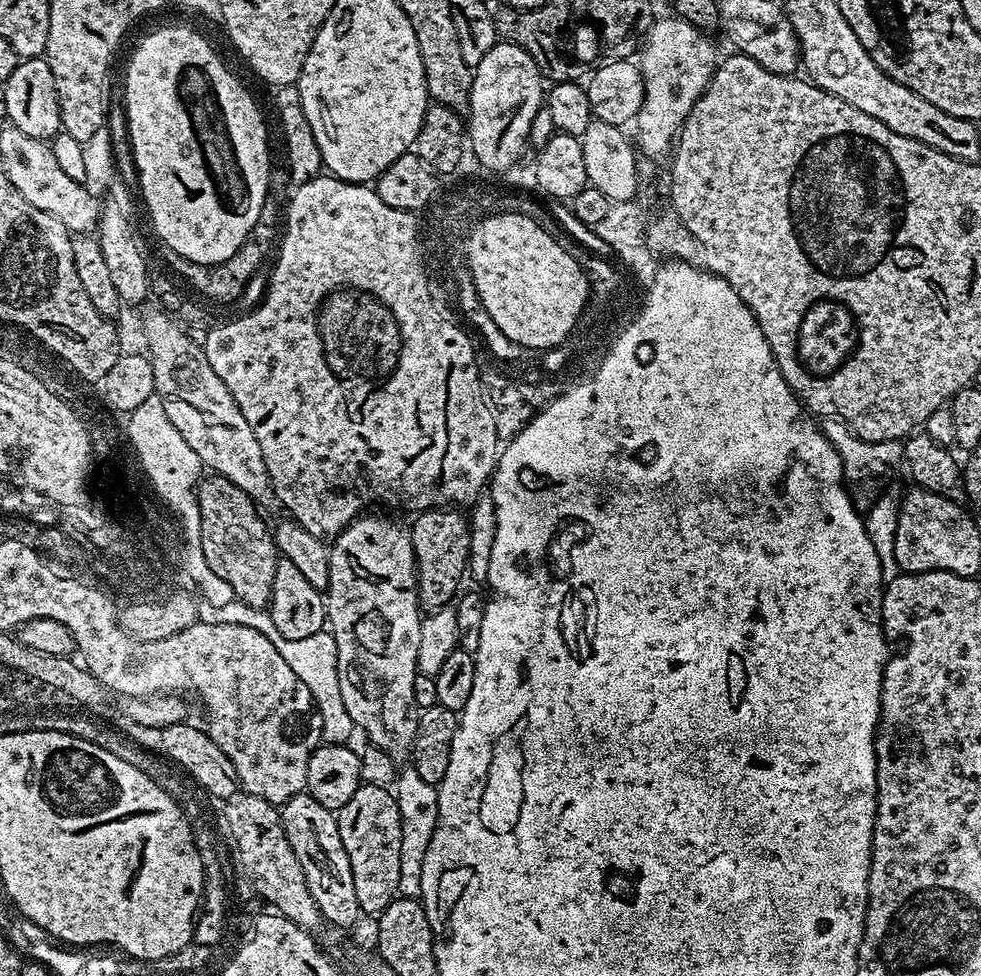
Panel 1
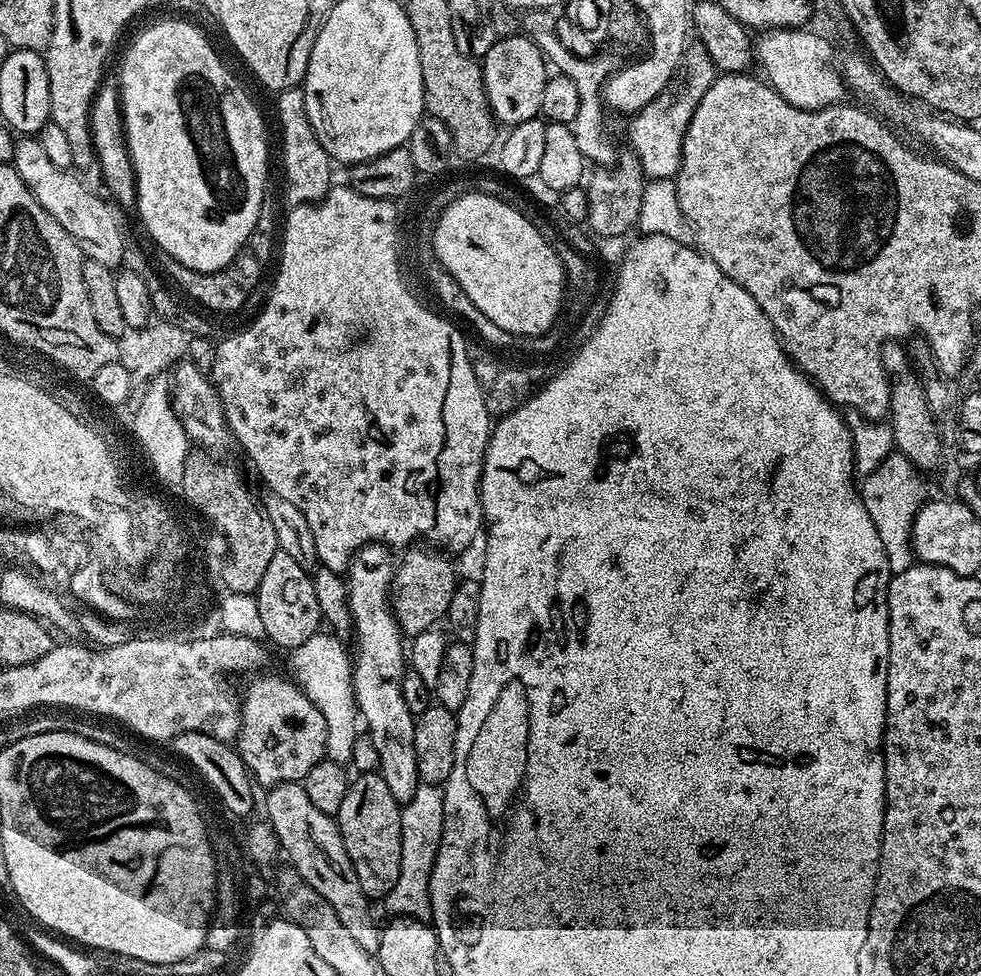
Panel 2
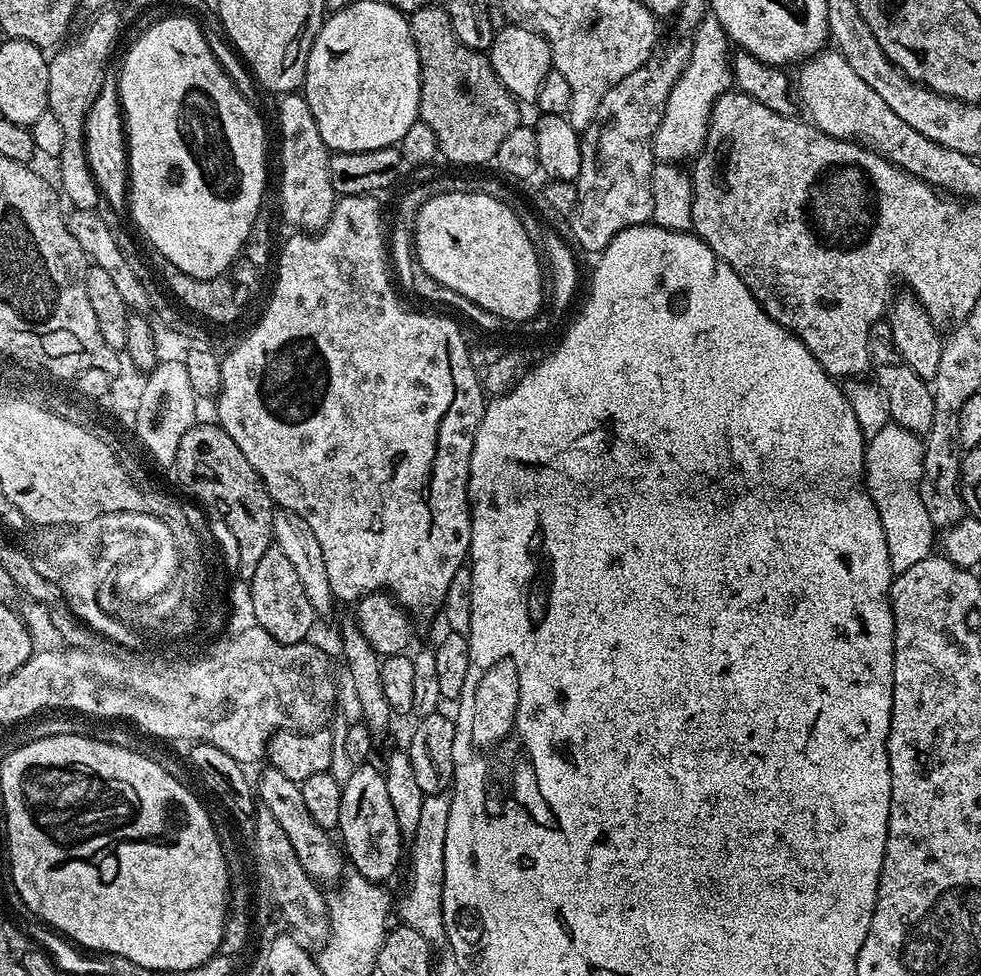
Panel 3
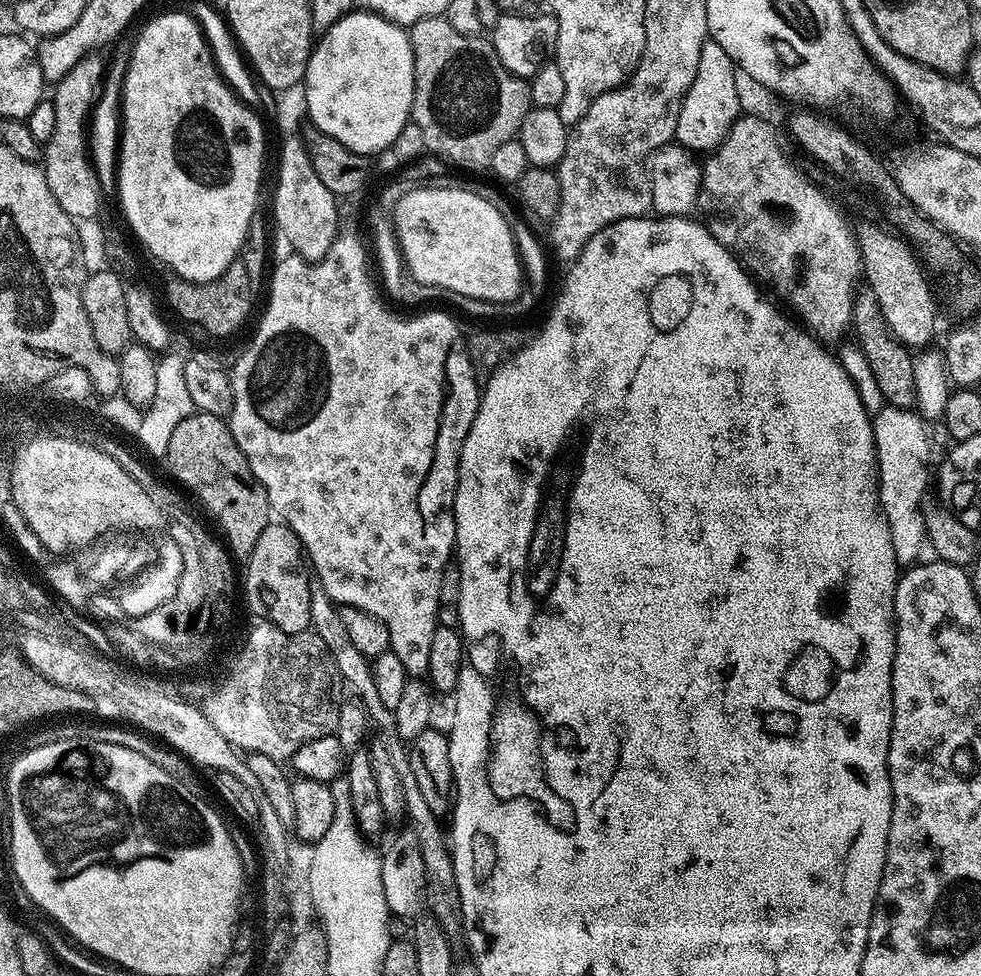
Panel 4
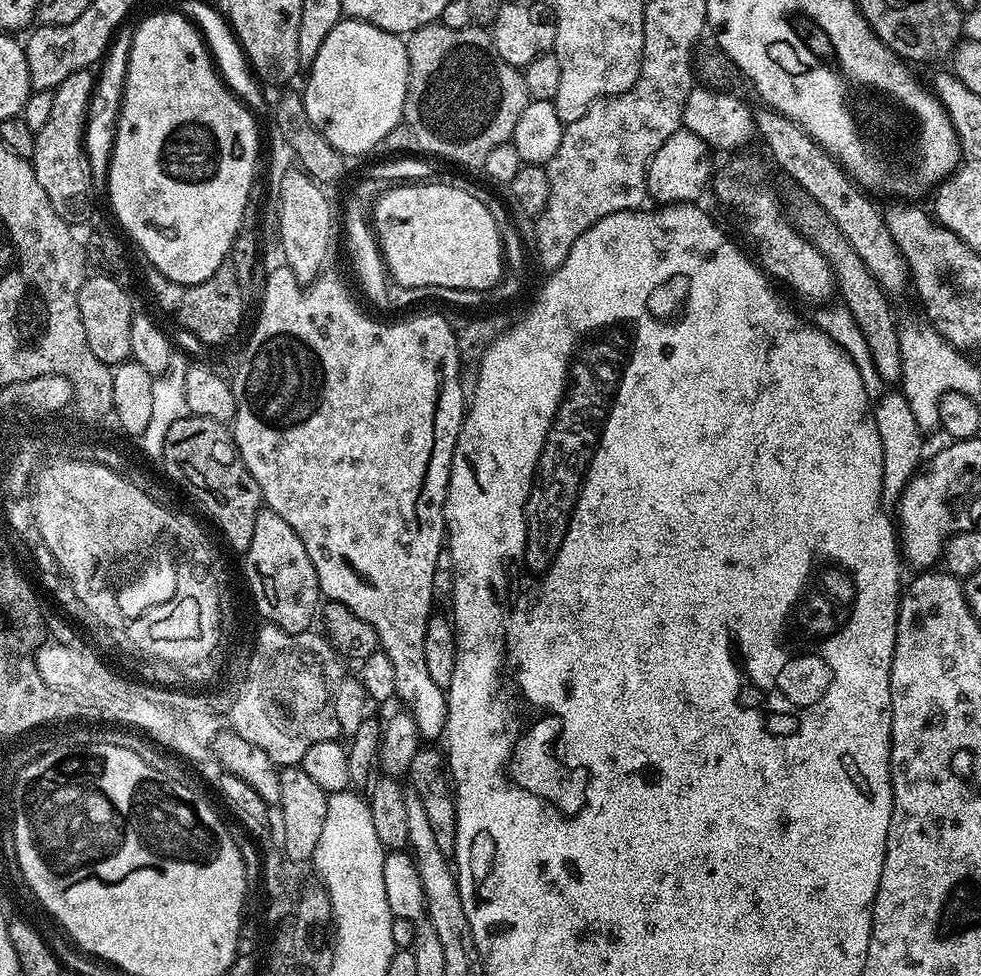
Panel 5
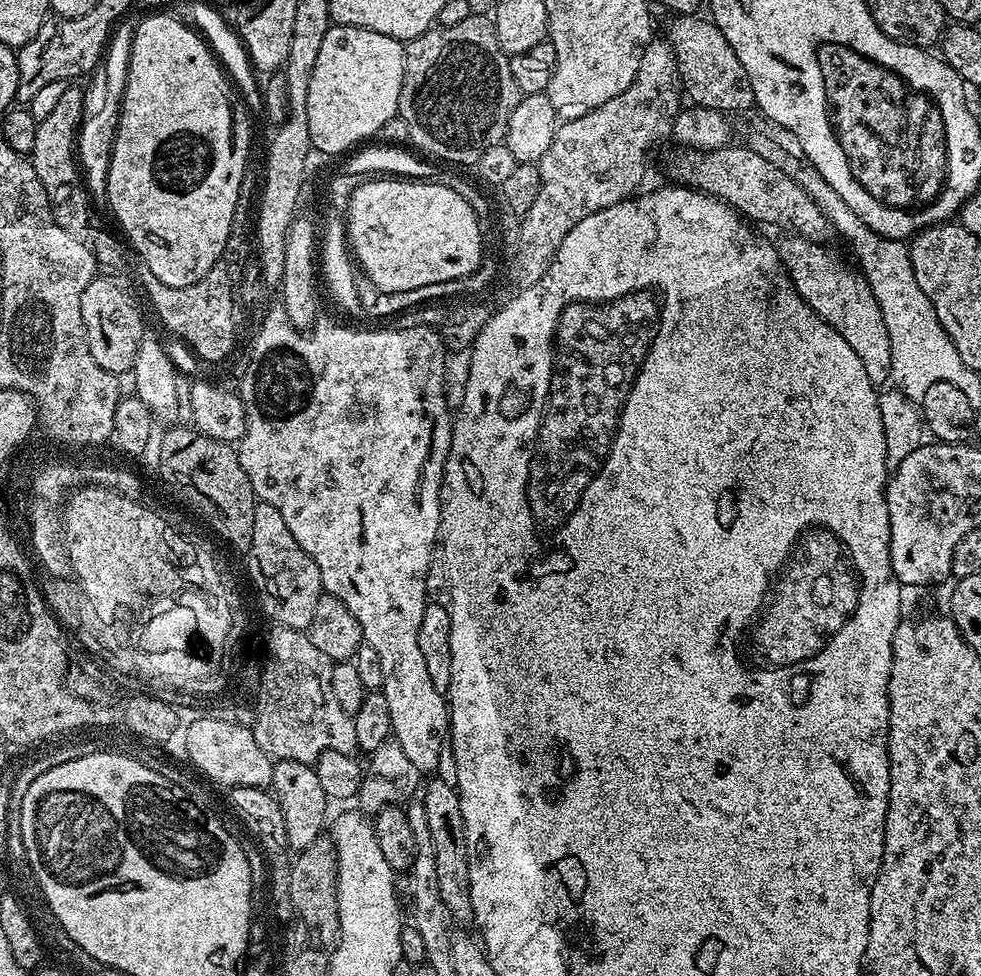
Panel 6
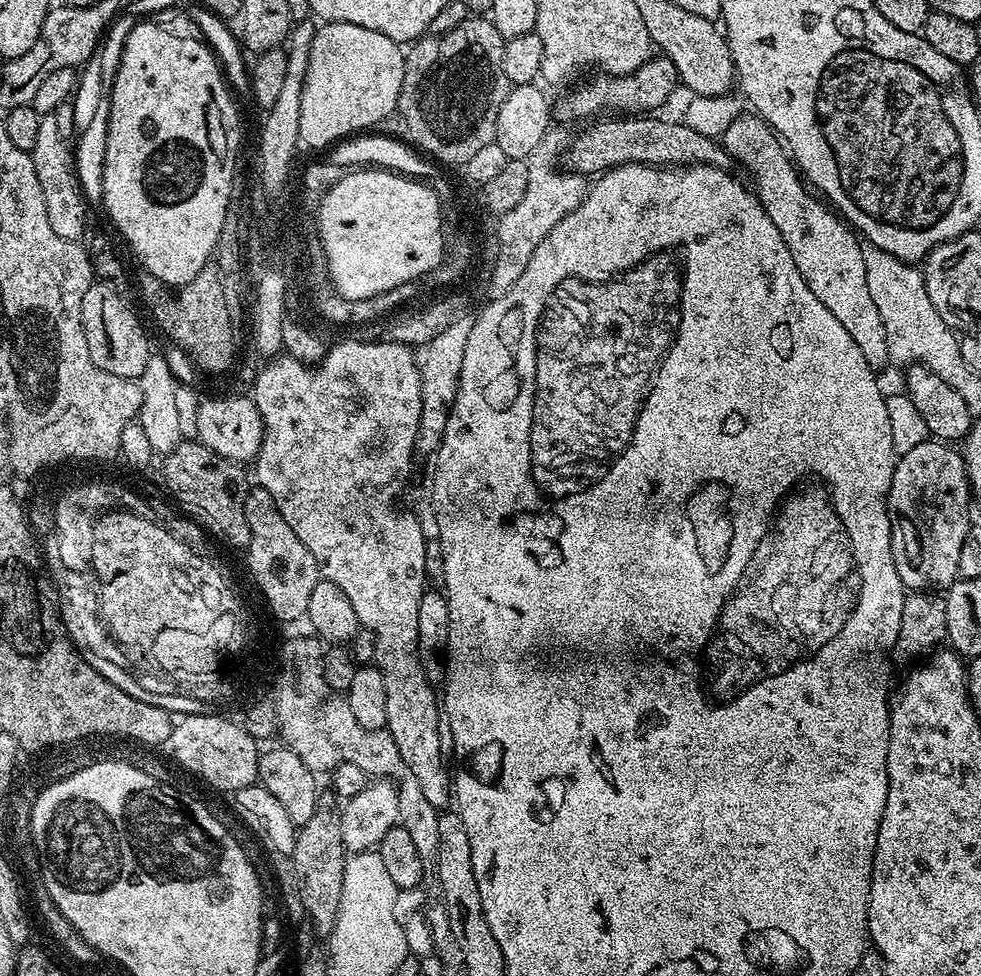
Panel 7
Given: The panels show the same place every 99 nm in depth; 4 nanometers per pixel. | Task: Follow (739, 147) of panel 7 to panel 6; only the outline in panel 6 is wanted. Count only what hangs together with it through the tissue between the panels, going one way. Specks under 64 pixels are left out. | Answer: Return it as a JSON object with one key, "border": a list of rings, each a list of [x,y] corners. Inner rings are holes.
{"border":[[[795,234],[782,244],[782,259],[788,270],[788,277],[798,290],[798,294],[825,320],[858,354],[866,374],[870,374],[870,382],[877,386],[889,383],[890,370],[890,334],[886,334],[886,326],[882,318],[882,310],[864,280],[864,273],[851,263],[840,260],[836,252],[828,249],[829,245],[815,240],[806,240]]]}

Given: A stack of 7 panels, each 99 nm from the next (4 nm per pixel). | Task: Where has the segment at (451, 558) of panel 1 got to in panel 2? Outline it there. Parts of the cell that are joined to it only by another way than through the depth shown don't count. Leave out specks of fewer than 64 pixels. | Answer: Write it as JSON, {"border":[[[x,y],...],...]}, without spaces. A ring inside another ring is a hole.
{"border":[[[412,546],[404,554],[404,561],[401,564],[399,561],[392,577],[390,607],[401,633],[411,638],[423,632],[433,631],[439,625],[436,623],[439,620],[441,623],[447,617],[450,598],[454,598],[454,590],[458,583],[458,575],[456,576],[455,566],[448,561],[451,559],[435,547]]]}

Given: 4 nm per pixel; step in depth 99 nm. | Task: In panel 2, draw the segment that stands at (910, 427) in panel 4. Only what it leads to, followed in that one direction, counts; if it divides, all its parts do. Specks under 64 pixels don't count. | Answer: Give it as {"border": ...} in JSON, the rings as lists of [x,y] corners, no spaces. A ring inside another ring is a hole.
{"border":[[[893,450],[869,476],[863,477],[864,485],[859,485],[858,491],[864,500],[866,514],[870,514],[870,522],[874,522],[878,538],[882,538],[882,550],[886,550],[889,573],[901,572],[914,563],[912,527],[918,510],[926,502],[923,479],[925,477],[914,466],[914,462],[910,462],[910,458]]]}

